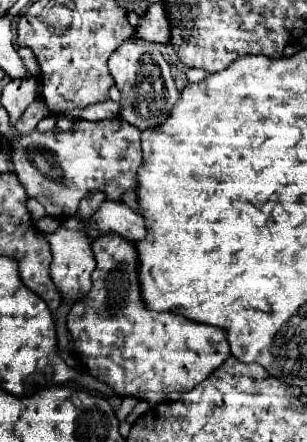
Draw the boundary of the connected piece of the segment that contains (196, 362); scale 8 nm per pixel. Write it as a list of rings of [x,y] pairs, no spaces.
[[[121,235],[93,239],[93,251],[97,261],[97,267],[93,271],[93,289],[71,309],[67,317],[67,327],[75,341],[81,363],[85,365],[89,375],[107,383],[111,389],[123,395],[143,391],[183,393],[197,387],[211,375],[211,371],[215,371],[229,359],[231,353],[227,347],[227,339],[223,331],[217,331],[217,327],[203,327],[199,323],[191,323],[189,319],[183,319],[183,315],[155,313],[143,307],[137,279],[137,255],[127,239],[123,239]]]

